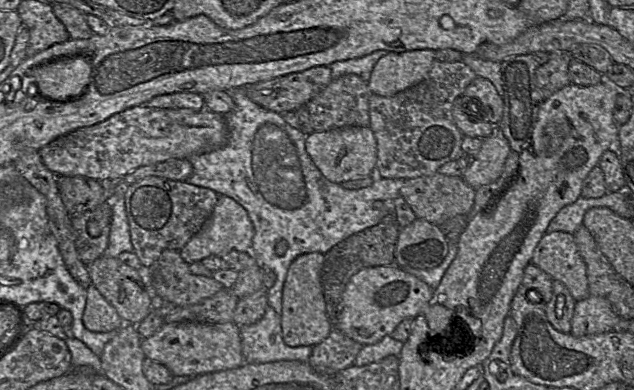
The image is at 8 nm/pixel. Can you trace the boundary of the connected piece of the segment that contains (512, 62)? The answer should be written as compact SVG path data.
M534 52L509 57L501 64L501 81L503 88L503 115L497 131L508 141L510 149L520 153L528 148L532 141L532 132L537 120L538 110L544 98L535 80L536 69L550 58L546 52Z

